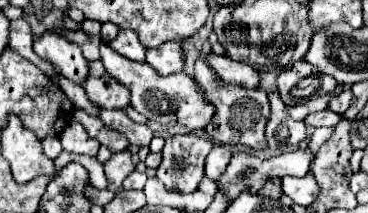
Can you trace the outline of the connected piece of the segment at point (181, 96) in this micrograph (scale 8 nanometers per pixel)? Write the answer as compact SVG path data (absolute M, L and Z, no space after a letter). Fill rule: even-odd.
M106 44L100 46L100 52L102 52L102 64L108 70L108 74L112 74L118 82L122 82L130 90L132 108L136 108L148 120L166 124L166 116L176 116L174 122L182 124L188 130L204 130L204 126L212 120L214 106L210 102L204 102L204 92L200 90L200 86L196 86L194 78L190 78L188 74L178 72L172 76L160 76L146 62L132 62L114 52Z

